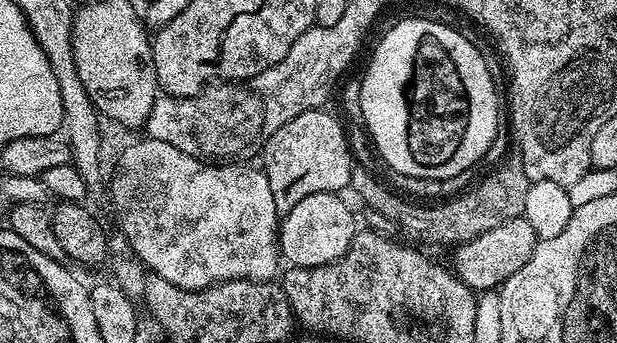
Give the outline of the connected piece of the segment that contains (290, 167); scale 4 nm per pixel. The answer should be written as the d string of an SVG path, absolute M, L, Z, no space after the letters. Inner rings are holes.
M325 108L304 111L296 119L288 119L272 139L262 148L260 165L272 187L272 199L276 199L276 211L285 215L308 195L317 193L341 194L350 183L355 158L350 158L350 145L342 125L326 113Z

